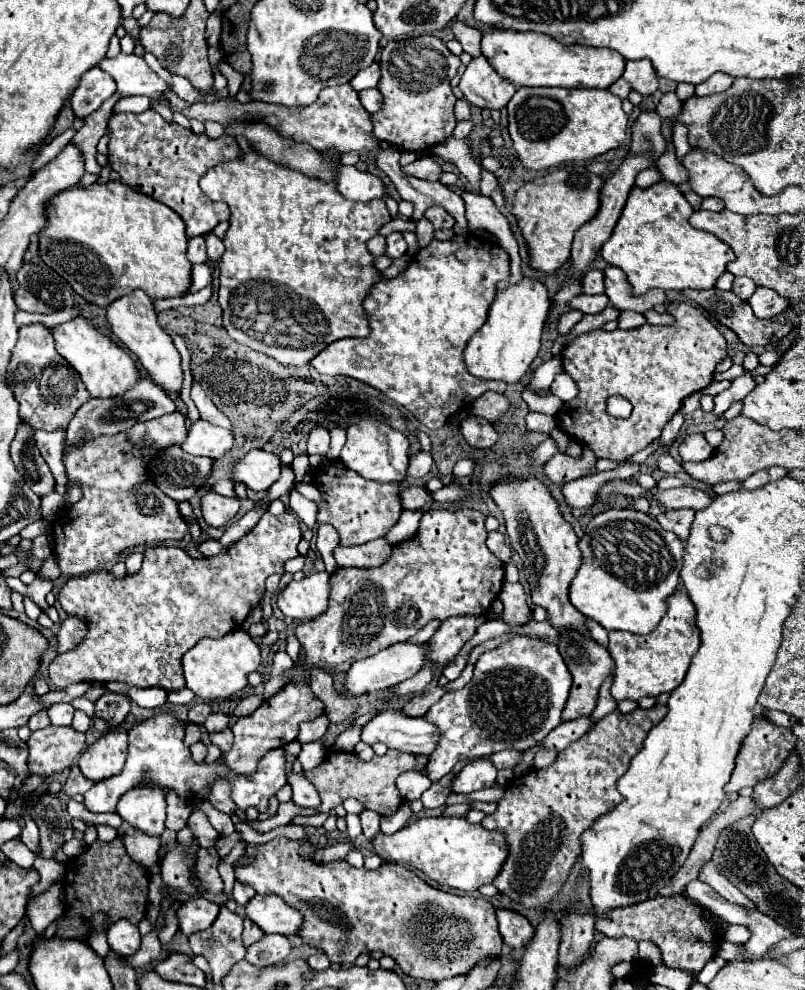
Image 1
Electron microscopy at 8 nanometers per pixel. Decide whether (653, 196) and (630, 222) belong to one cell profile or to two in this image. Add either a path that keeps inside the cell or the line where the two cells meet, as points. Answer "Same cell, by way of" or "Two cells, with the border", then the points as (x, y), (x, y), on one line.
Same cell, by way of (658, 204)

